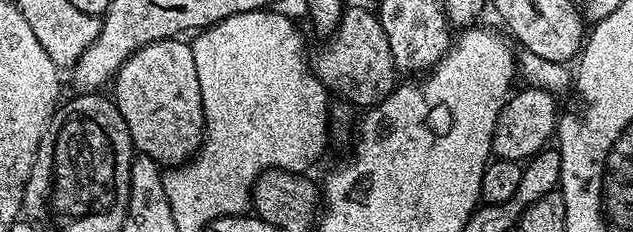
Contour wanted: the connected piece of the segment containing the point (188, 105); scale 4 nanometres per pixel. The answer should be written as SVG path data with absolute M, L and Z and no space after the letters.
M174 38L143 46L126 58L115 77L115 103L127 122L134 149L162 166L186 163L201 147L205 135L193 45L183 41Z

